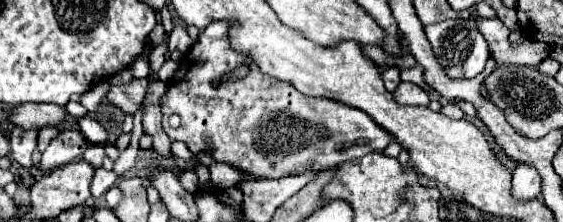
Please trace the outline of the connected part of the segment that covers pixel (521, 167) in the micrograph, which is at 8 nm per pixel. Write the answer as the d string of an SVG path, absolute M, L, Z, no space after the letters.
M519 163L515 167L511 195L515 201L533 201L541 197L541 177L531 165Z

